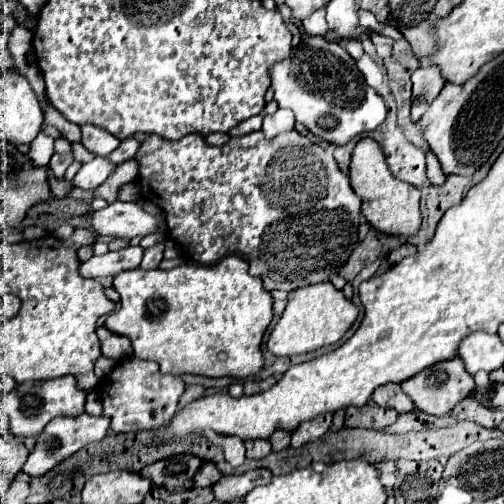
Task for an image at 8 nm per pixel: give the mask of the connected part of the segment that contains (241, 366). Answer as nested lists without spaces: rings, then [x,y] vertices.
[[[229,255],[213,265],[187,263],[169,271],[123,271],[113,277],[113,287],[121,297],[121,307],[119,311],[107,317],[105,327],[115,335],[127,337],[133,345],[137,359],[155,361],[159,363],[163,373],[171,375],[195,373],[203,377],[243,379],[249,375],[257,375],[261,371],[261,341],[265,329],[273,319],[273,299],[271,293],[263,289],[261,279],[249,275],[245,259],[241,259],[239,255]]]

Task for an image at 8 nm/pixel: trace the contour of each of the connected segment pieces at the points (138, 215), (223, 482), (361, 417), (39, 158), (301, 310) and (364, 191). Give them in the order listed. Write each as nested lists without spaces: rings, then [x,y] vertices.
[[[115,201],[93,213],[93,229],[99,235],[111,235],[117,239],[145,237],[159,231],[161,225],[163,225],[161,215],[147,213],[137,203]]]
[[[251,469],[243,475],[227,475],[221,477],[215,483],[215,499],[217,501],[237,501],[237,499],[245,499],[245,495],[259,487],[259,485],[267,485],[273,479],[273,473],[269,469]]]
[[[367,403],[367,407],[363,407],[363,409],[355,409],[355,407],[347,409],[345,427],[385,431],[389,425],[395,423],[397,417],[399,417],[399,413],[393,411],[393,409],[383,409],[375,403]]]
[[[39,133],[35,137],[35,141],[31,143],[31,151],[29,151],[29,157],[33,159],[35,165],[47,165],[51,155],[53,155],[53,143],[55,139],[45,135],[45,133]]]
[[[329,281],[319,285],[299,287],[291,293],[281,319],[273,327],[267,341],[267,351],[271,351],[277,357],[289,357],[329,347],[337,343],[343,337],[343,333],[355,323],[357,313],[359,313],[357,307],[351,301],[347,301],[343,293],[337,291]]]
[[[361,139],[351,157],[351,187],[361,197],[361,211],[371,227],[385,235],[411,237],[421,227],[421,191],[393,177],[387,167],[383,149],[373,139]]]

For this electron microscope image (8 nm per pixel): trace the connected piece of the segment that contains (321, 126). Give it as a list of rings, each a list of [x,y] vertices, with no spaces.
[[[303,37],[285,61],[271,67],[271,87],[279,107],[291,109],[299,123],[333,145],[347,145],[353,137],[377,129],[387,117],[383,99],[365,83],[351,55],[337,41],[323,37]]]

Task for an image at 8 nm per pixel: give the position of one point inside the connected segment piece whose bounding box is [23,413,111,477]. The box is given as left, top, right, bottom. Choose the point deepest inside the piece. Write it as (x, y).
(63, 436)

